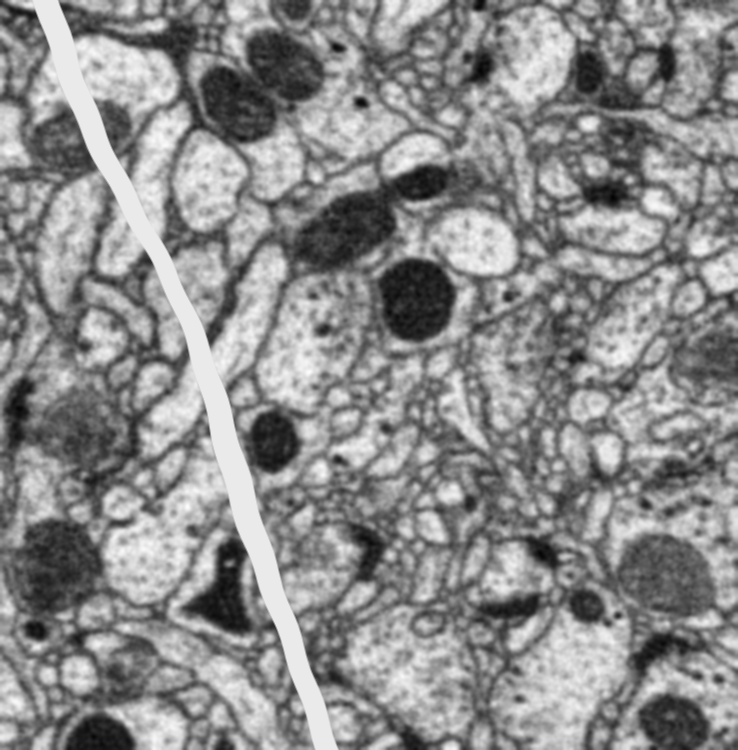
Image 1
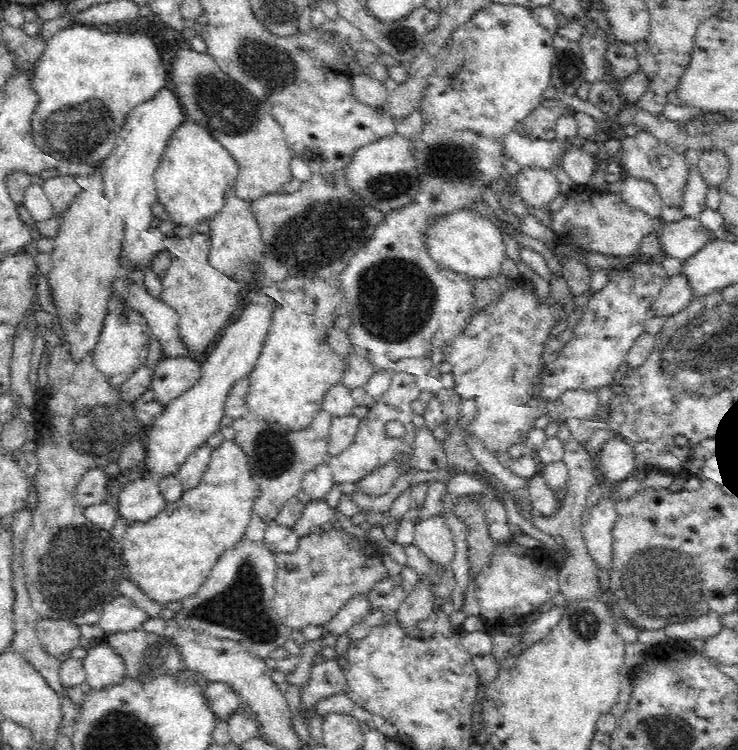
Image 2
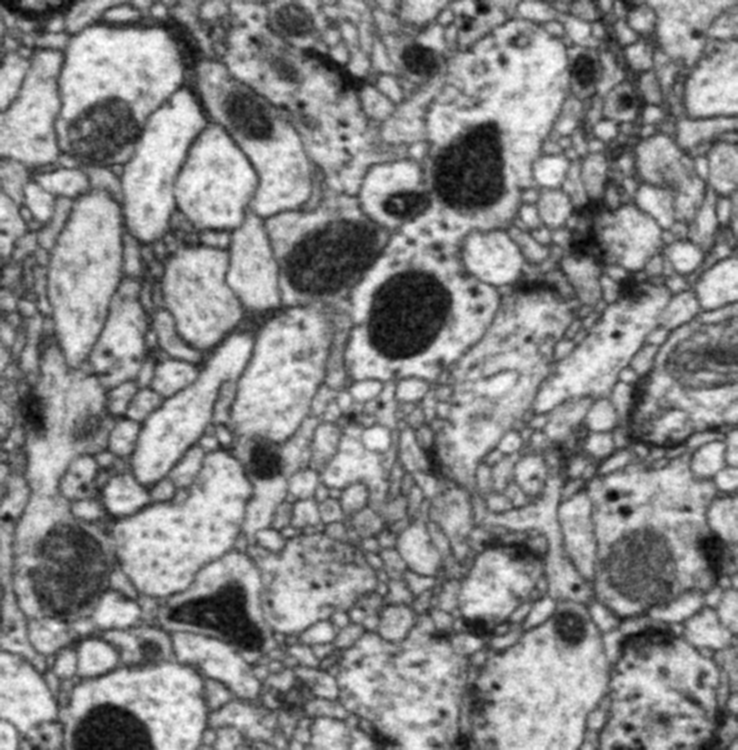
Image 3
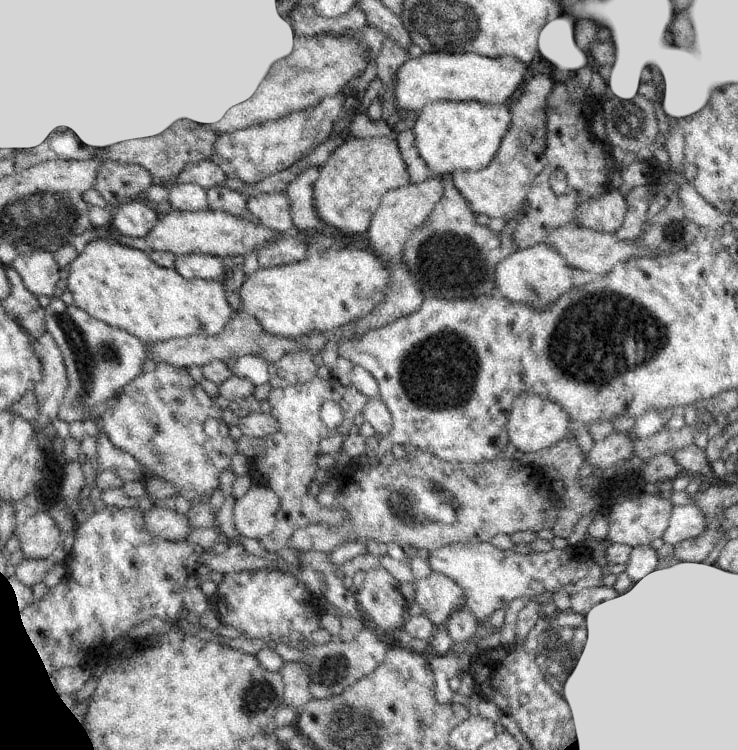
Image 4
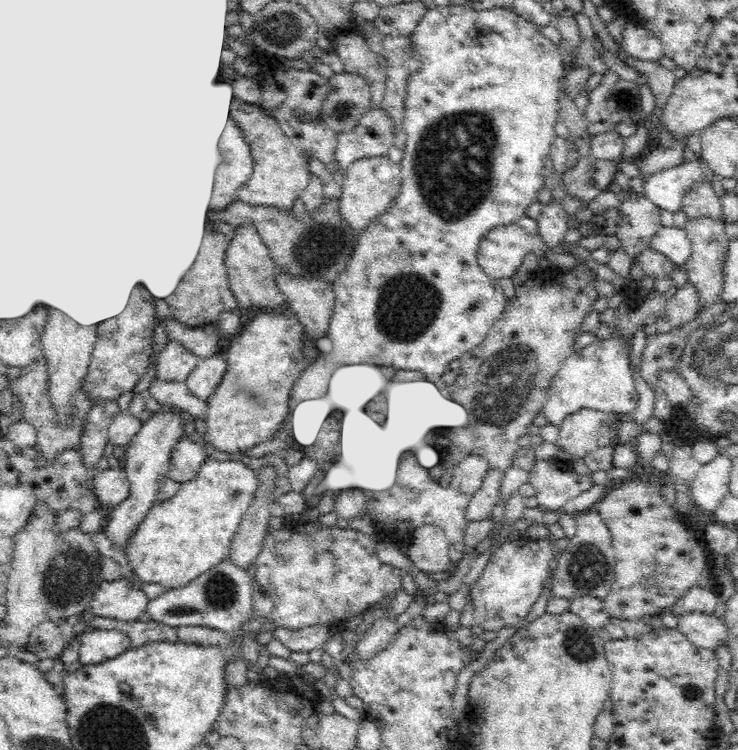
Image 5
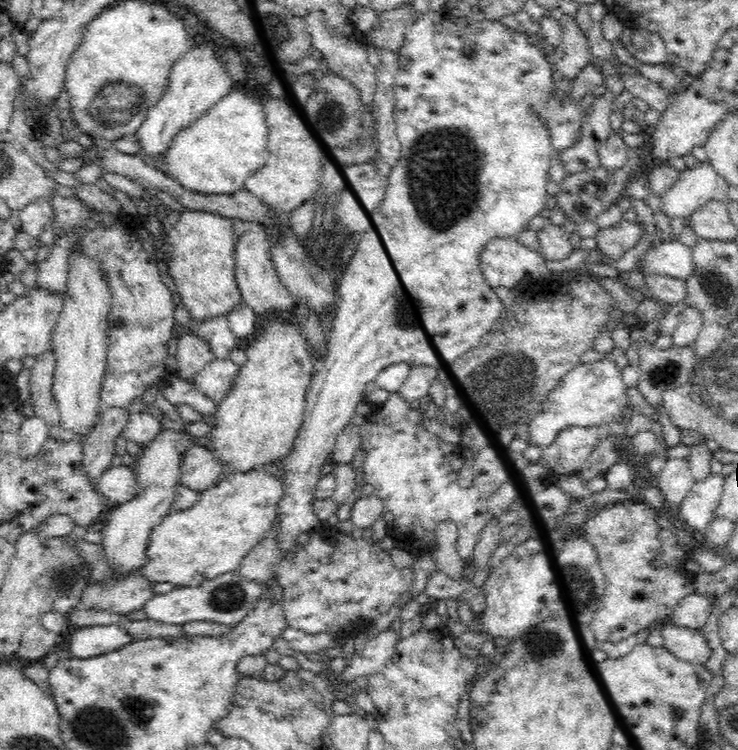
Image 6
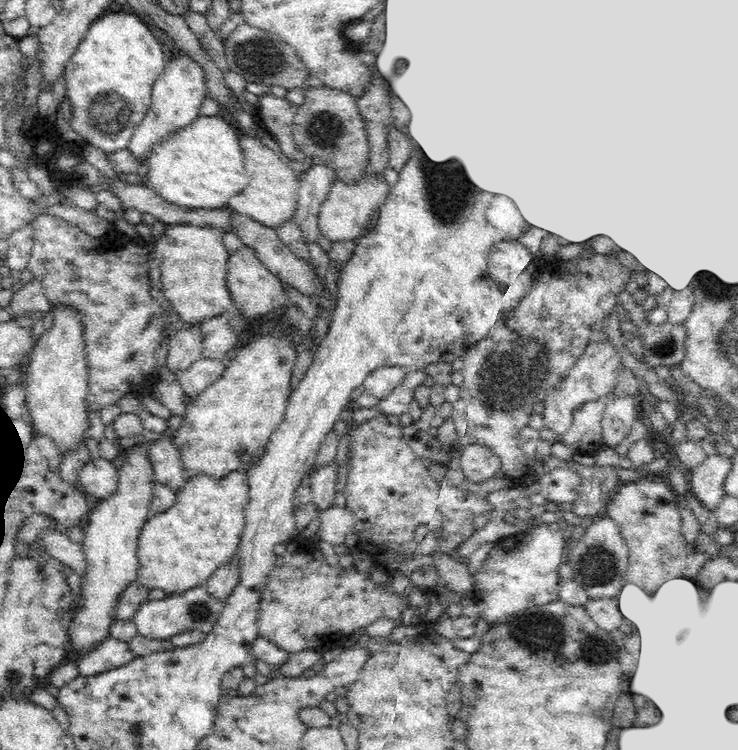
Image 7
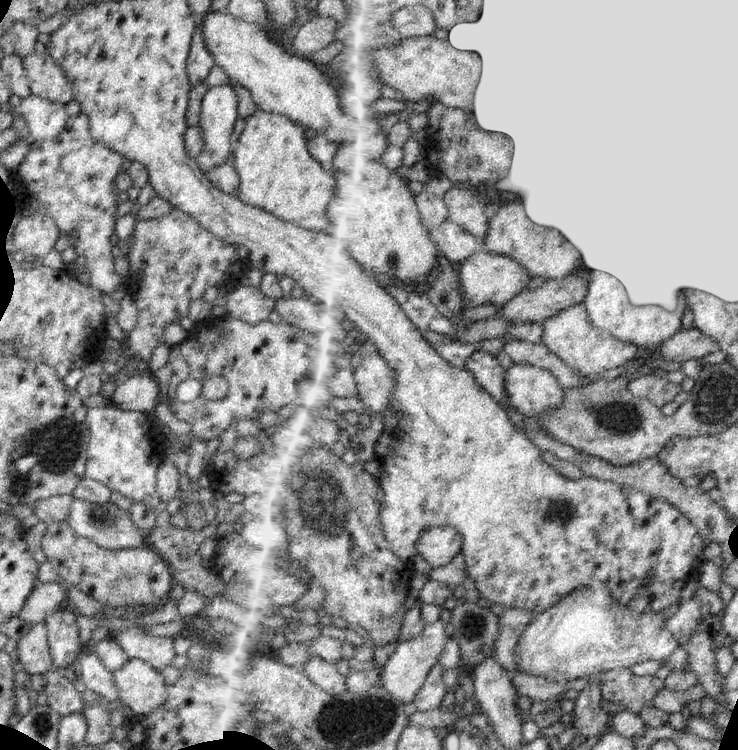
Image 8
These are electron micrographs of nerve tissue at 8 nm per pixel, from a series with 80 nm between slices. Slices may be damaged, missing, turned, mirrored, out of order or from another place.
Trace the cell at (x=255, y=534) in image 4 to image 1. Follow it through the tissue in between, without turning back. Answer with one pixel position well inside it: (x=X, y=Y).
(x=429, y=525)

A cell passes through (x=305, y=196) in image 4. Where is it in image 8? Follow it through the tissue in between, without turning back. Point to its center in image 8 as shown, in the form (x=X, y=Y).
(x=453, y=241)

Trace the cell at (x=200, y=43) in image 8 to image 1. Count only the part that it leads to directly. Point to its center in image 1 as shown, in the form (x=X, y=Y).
(x=78, y=674)

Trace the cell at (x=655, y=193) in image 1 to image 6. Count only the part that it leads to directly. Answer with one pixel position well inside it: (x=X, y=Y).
(x=696, y=187)

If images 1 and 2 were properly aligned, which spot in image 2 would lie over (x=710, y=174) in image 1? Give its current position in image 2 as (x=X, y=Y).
(x=690, y=173)

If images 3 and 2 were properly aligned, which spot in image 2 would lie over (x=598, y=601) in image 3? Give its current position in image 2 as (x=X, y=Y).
(x=615, y=611)

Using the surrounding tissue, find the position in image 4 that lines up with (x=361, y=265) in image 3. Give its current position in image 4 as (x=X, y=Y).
(x=462, y=294)

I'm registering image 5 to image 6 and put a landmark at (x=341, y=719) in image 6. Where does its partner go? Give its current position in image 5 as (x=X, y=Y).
(x=331, y=719)

